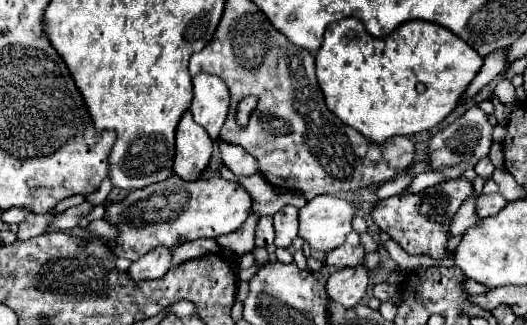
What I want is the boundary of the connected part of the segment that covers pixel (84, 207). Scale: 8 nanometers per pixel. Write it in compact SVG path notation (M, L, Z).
M89 201L77 205L77 207L69 207L69 209L65 209L63 213L59 213L59 215L55 217L55 221L51 223L51 227L53 227L53 229L61 229L61 231L63 231L63 229L73 229L73 227L79 225L79 219L81 219L81 217L85 217L85 215L91 213L93 207L95 207L95 205L89 203Z

